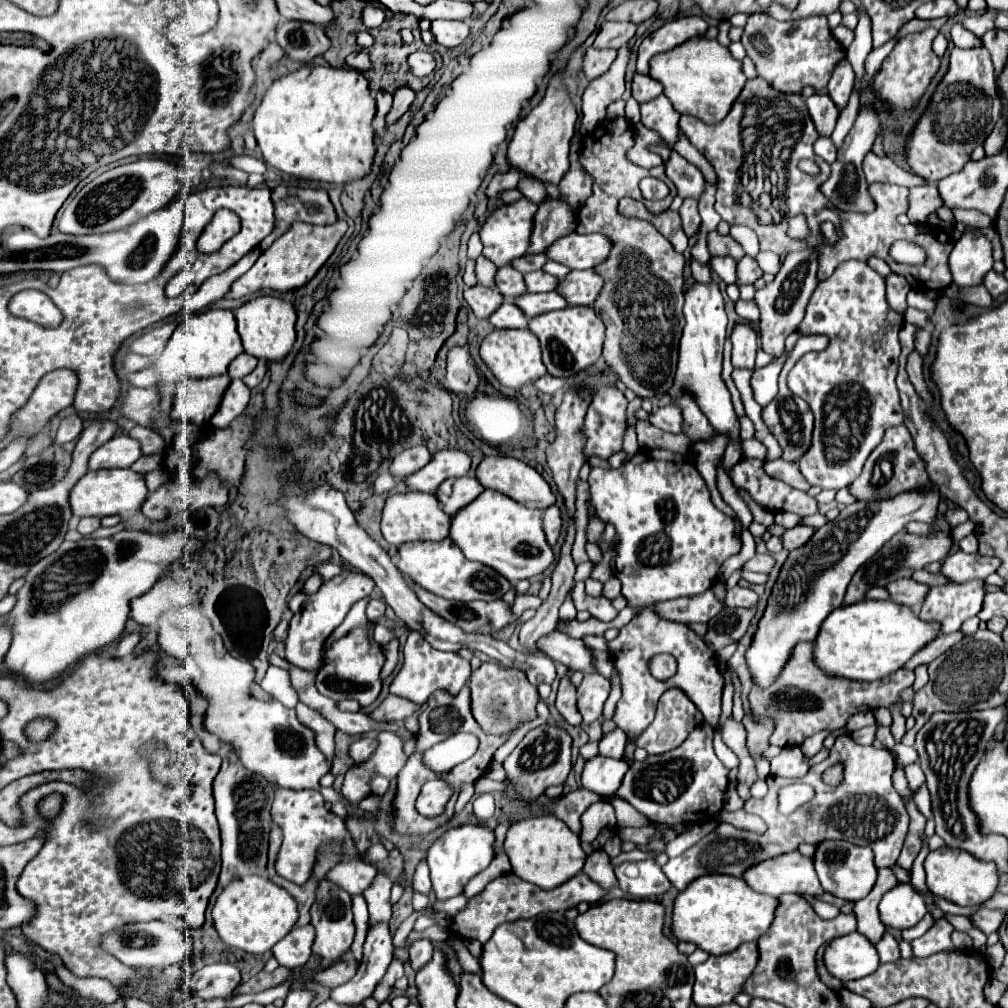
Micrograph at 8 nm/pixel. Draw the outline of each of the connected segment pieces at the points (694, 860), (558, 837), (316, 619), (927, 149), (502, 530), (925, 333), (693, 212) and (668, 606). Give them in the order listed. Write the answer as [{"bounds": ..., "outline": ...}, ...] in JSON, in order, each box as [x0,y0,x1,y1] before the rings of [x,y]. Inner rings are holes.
[{"bounds":[662,735,908,891],"outline":[[[840,735],[836,737],[834,747],[830,749],[830,755],[826,761],[810,767],[810,771],[800,779],[802,783],[808,783],[814,787],[814,799],[798,809],[792,815],[782,815],[778,807],[774,805],[774,777],[768,777],[768,793],[762,799],[748,799],[744,809],[748,813],[760,815],[768,831],[764,835],[756,835],[744,829],[736,829],[734,825],[720,823],[716,827],[718,835],[708,833],[702,837],[696,845],[692,845],[688,851],[684,851],[680,857],[670,859],[662,871],[670,879],[670,883],[682,891],[692,879],[708,873],[724,873],[724,875],[734,875],[740,877],[746,867],[752,863],[764,861],[768,857],[794,851],[800,843],[818,843],[824,839],[844,839],[850,843],[856,843],[860,847],[870,847],[874,851],[874,861],[876,867],[890,867],[896,863],[900,849],[904,845],[906,833],[908,833],[908,813],[900,801],[900,795],[896,793],[892,785],[892,773],[896,769],[896,759],[890,751],[876,749],[872,745],[864,747],[852,741],[850,735]],[[832,763],[846,763],[846,781],[838,787],[824,785],[820,779],[820,773],[830,767]],[[806,811],[814,813],[806,817]]]},{"bounds":[504,815,586,889],"outline":[[[552,815],[530,817],[514,823],[506,833],[504,851],[510,857],[512,871],[520,879],[534,883],[542,889],[554,889],[560,883],[566,883],[570,877],[582,871],[582,865],[586,861],[578,835],[572,833],[566,823]]]},{"bounds":[286,569,375,671],"outline":[[[346,569],[338,577],[332,577],[330,581],[322,583],[316,595],[310,595],[304,603],[302,609],[295,613],[290,621],[286,637],[286,657],[290,663],[304,671],[316,671],[320,669],[324,661],[324,643],[332,635],[332,631],[344,621],[346,613],[350,607],[362,597],[369,596],[374,589],[375,583],[360,571]]]},{"bounds":[904,47,1000,185],"outline":[[[954,47],[950,53],[950,69],[938,85],[936,93],[932,95],[932,101],[912,133],[908,149],[904,151],[908,157],[908,165],[930,185],[936,185],[940,179],[958,173],[964,163],[970,161],[976,143],[980,143],[980,139],[986,139],[988,133],[994,129],[998,113],[1000,97],[996,93],[996,79],[990,53],[984,47]],[[956,131],[960,131],[962,135],[956,137]]]},{"bounds":[450,489,554,583],"outline":[[[490,489],[482,491],[468,507],[462,507],[454,515],[450,539],[460,547],[466,559],[492,567],[510,583],[540,575],[554,561],[552,549],[546,543],[542,531],[542,511],[528,509]]]},{"bounds":[916,327,932,357],"outline":[[[926,327],[926,329],[920,329],[916,333],[916,351],[924,357],[928,355],[928,349],[930,349],[930,341],[932,341],[932,329]]]},{"bounds":[680,201,700,237],"outline":[[[684,201],[680,207],[680,217],[682,217],[682,229],[688,237],[696,235],[700,229],[700,215],[698,215],[698,203]]]},{"bounds":[660,589,724,623],"outline":[[[708,589],[696,597],[682,597],[668,603],[660,603],[660,613],[666,619],[676,619],[682,623],[708,623],[718,611],[722,611],[722,607],[724,603],[716,597],[714,589]]]}]

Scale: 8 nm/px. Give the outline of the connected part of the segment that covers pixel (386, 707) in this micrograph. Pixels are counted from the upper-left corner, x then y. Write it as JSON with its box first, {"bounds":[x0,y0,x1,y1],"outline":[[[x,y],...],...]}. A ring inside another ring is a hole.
{"bounds":[370,695,422,721],"outline":[[[388,695],[372,713],[370,717],[374,717],[376,721],[404,721],[406,717],[410,717],[412,713],[416,713],[422,705],[410,701],[410,699],[402,699],[396,695]]]}

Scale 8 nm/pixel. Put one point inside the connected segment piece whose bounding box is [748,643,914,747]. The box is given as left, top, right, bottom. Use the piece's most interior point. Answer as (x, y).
(801, 701)

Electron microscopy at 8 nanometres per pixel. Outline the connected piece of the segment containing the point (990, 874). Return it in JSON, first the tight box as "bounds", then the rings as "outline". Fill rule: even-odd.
{"bounds":[924,847,998,905],"outline":[[[942,847],[930,851],[924,861],[924,869],[926,869],[926,887],[930,889],[930,893],[954,901],[958,905],[982,903],[994,895],[998,885],[998,871],[994,863],[978,861],[976,857],[968,855],[968,851],[960,851],[960,849]]]}

